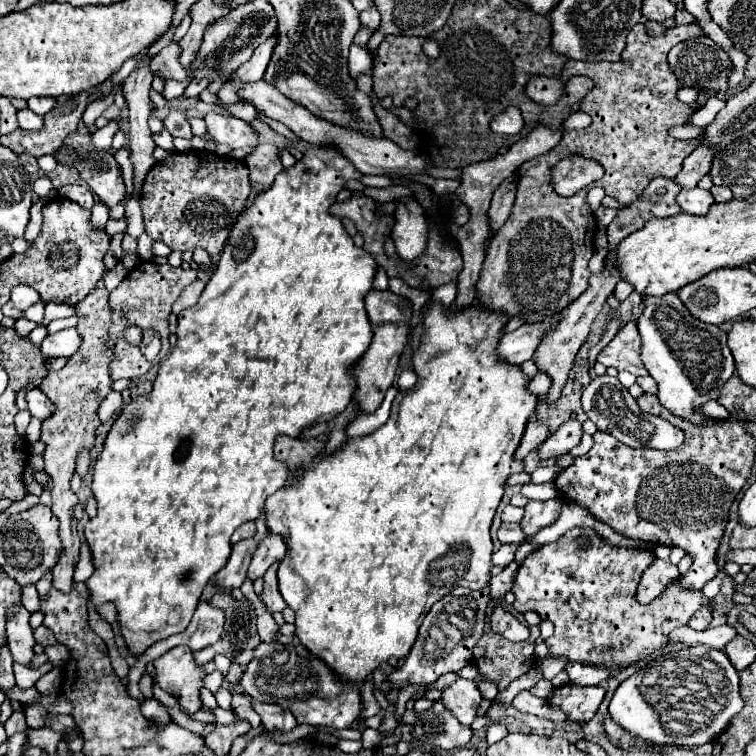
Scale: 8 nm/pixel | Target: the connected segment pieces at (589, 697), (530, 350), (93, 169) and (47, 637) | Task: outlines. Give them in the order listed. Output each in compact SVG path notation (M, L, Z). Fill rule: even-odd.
M567 683L555 689L553 697L549 699L549 707L561 709L567 715L567 723L583 725L595 717L603 697L605 689L601 685L581 687L575 683Z
M557 311L549 321L539 321L531 325L521 325L517 331L503 335L497 347L497 355L513 365L521 365L523 361L529 361L541 343L541 339L551 333L557 323L563 319L563 311Z
M63 143L59 149L55 149L53 157L61 165L75 167L79 171L79 177L105 205L115 207L125 199L125 183L113 151L89 151L85 155L79 155L79 149Z
M41 625L34 630L33 636L36 643L41 644L45 647L47 645L54 645L55 643L57 643L57 640L55 639L53 632L44 625Z

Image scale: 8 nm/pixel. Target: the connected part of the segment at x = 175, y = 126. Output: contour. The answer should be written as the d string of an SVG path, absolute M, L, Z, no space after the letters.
M171 111L163 123L165 123L165 127L169 129L169 133L173 137L185 137L185 139L193 137L189 121L187 121L187 117L185 117L183 111Z

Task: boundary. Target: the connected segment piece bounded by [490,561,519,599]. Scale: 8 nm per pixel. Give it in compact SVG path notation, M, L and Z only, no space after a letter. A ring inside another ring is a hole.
M513 561L507 565L502 572L493 576L490 580L490 597L491 599L503 598L507 589L513 586L514 578L519 565Z

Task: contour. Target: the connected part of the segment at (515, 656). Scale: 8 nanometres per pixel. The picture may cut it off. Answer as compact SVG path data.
M487 623L483 637L473 647L473 665L479 669L483 679L495 681L499 691L535 667L535 639L539 637L539 627L529 629L531 637L527 641L511 643L493 633Z

